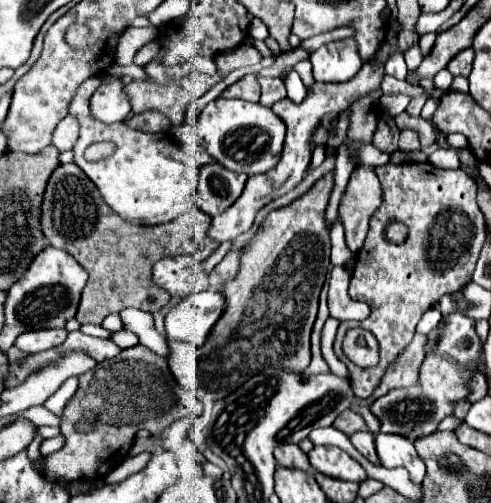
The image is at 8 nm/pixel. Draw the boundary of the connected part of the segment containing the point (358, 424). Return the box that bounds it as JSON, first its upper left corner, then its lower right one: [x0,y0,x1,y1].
[333,409,369,437]

